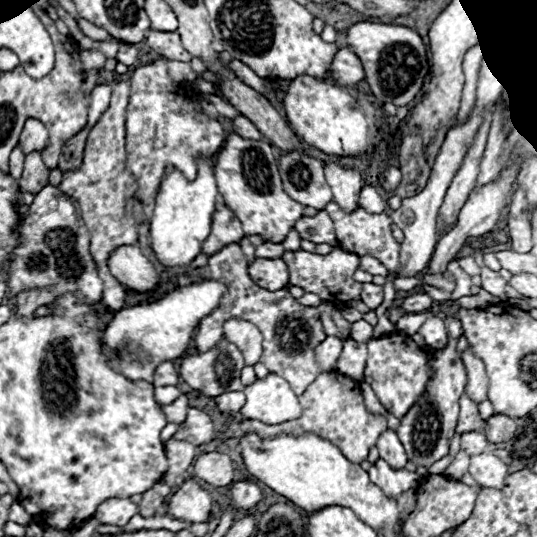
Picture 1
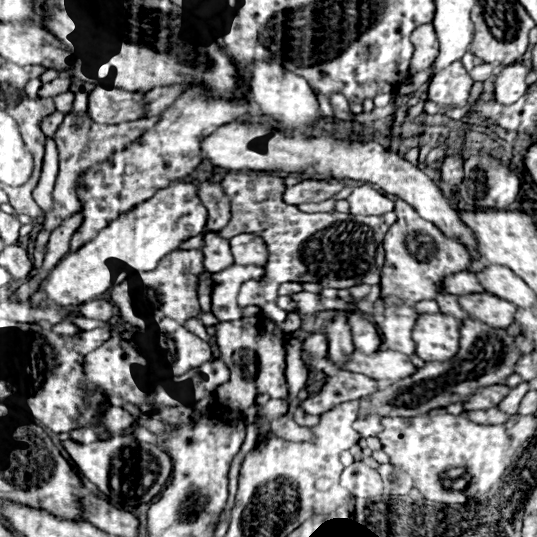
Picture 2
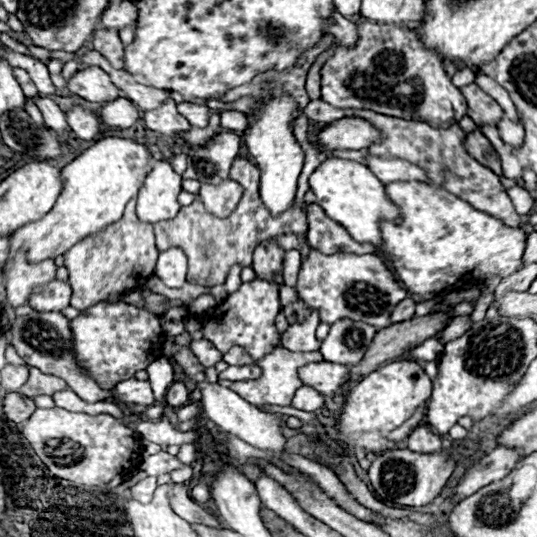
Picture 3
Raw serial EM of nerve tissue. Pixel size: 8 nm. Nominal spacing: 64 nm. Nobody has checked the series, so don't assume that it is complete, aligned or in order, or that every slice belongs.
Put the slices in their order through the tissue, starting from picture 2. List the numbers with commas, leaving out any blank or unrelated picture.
2, 1, 3

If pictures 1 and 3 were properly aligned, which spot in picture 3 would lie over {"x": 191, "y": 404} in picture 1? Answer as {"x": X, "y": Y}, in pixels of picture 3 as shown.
{"x": 192, "y": 127}

